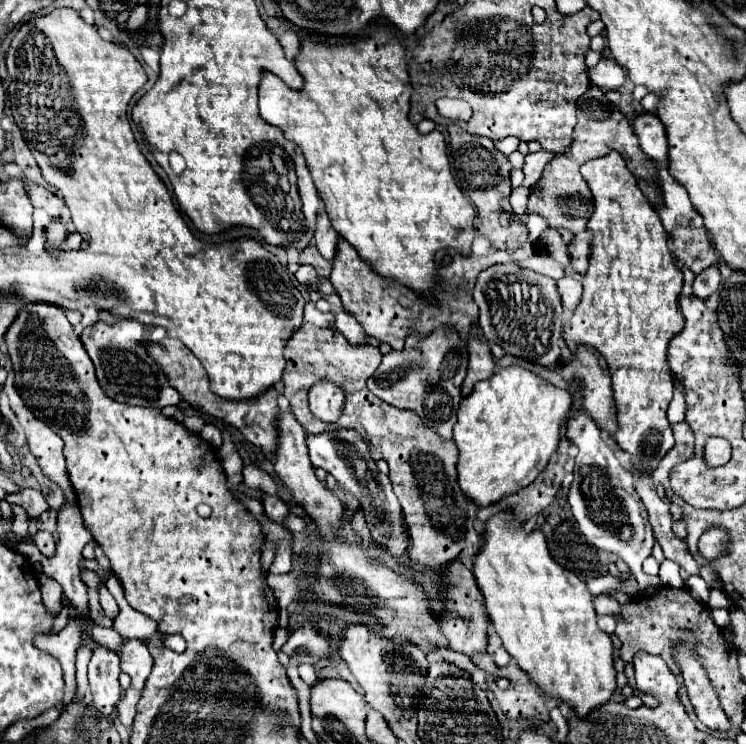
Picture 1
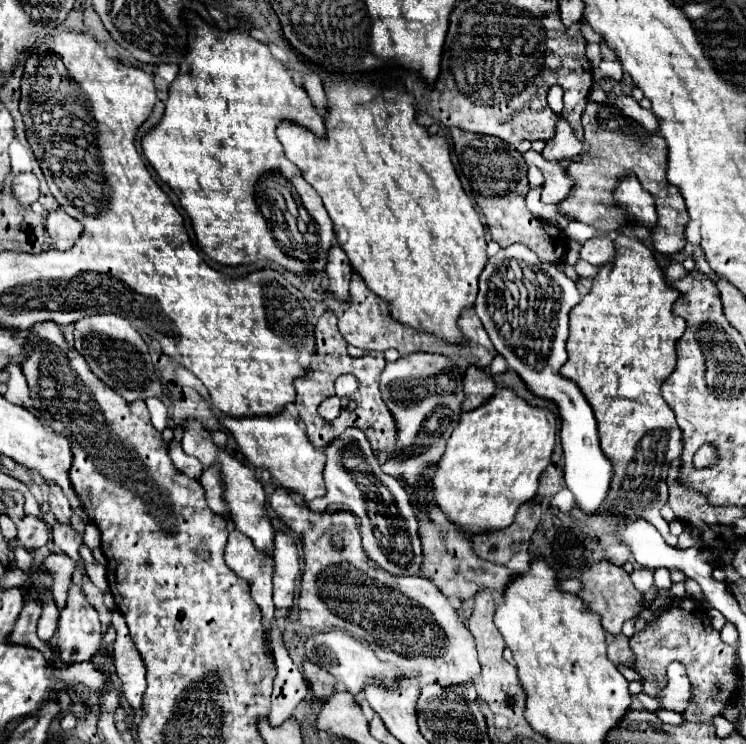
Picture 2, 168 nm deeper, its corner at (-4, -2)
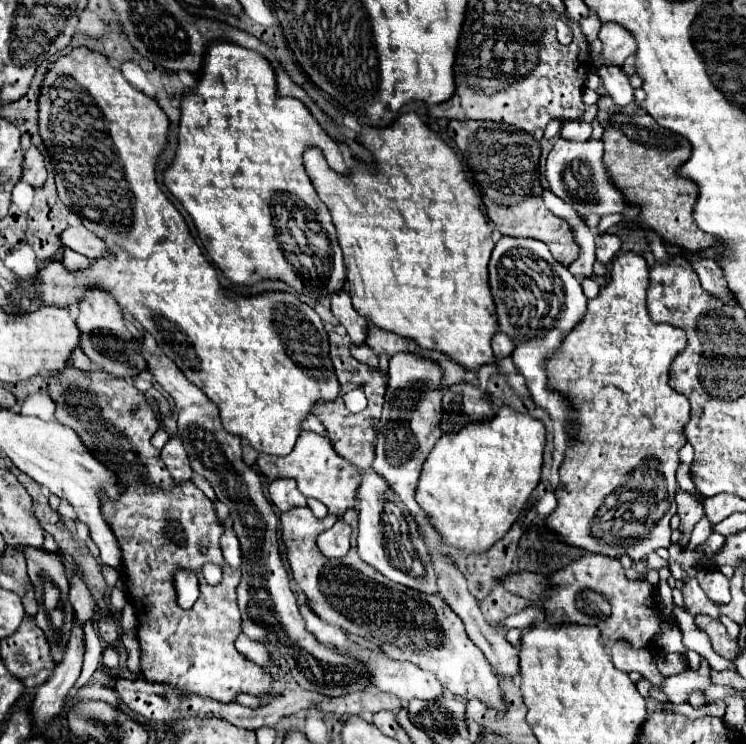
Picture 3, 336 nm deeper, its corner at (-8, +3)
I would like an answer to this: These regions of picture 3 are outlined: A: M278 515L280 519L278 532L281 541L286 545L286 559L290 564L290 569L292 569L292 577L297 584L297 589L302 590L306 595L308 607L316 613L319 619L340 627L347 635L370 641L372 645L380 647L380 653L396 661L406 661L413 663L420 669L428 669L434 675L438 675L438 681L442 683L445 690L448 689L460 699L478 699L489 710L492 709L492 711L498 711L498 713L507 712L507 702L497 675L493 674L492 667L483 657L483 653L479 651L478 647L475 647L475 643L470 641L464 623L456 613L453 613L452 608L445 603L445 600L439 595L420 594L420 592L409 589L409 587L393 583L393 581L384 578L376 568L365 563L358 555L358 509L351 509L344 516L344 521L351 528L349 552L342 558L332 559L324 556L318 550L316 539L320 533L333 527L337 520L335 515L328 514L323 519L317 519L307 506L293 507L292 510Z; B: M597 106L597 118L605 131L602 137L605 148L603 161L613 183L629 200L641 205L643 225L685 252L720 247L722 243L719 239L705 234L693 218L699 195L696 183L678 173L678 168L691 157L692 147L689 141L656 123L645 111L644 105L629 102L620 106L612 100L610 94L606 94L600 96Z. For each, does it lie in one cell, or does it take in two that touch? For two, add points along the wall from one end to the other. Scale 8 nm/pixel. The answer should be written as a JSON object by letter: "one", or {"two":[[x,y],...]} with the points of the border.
{"A":"one","B":"one"}

